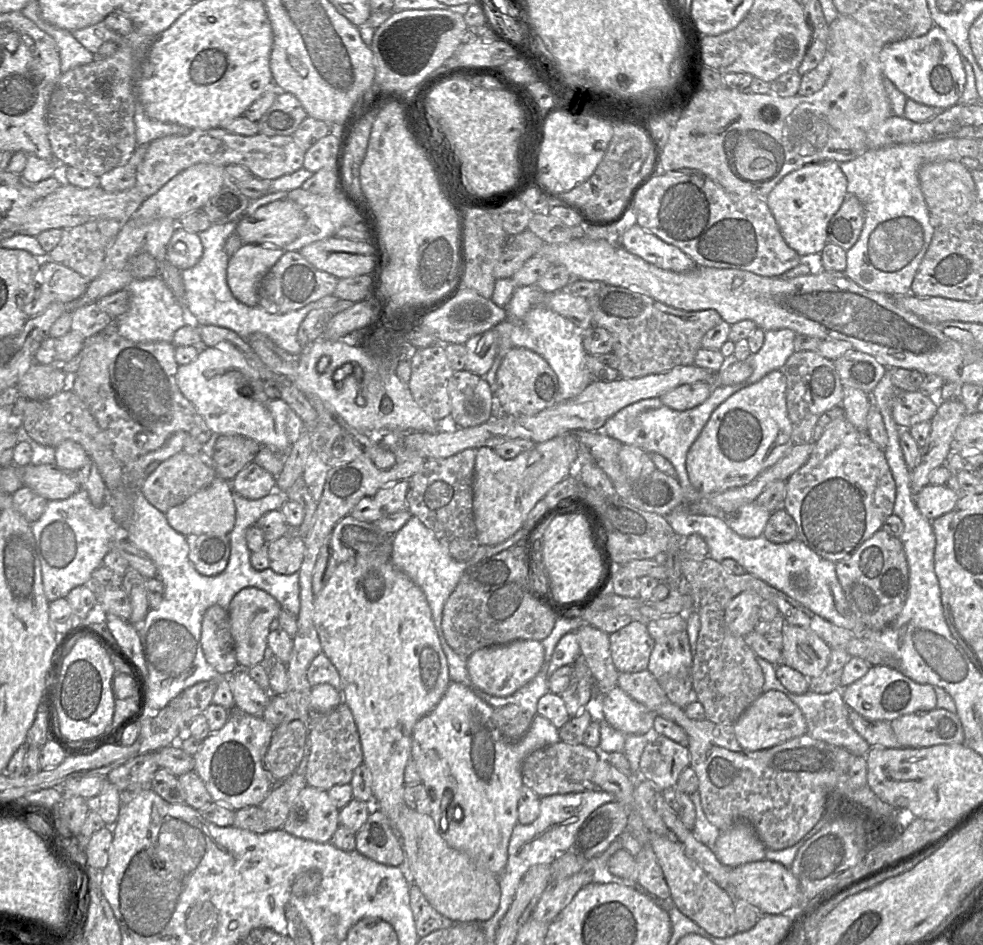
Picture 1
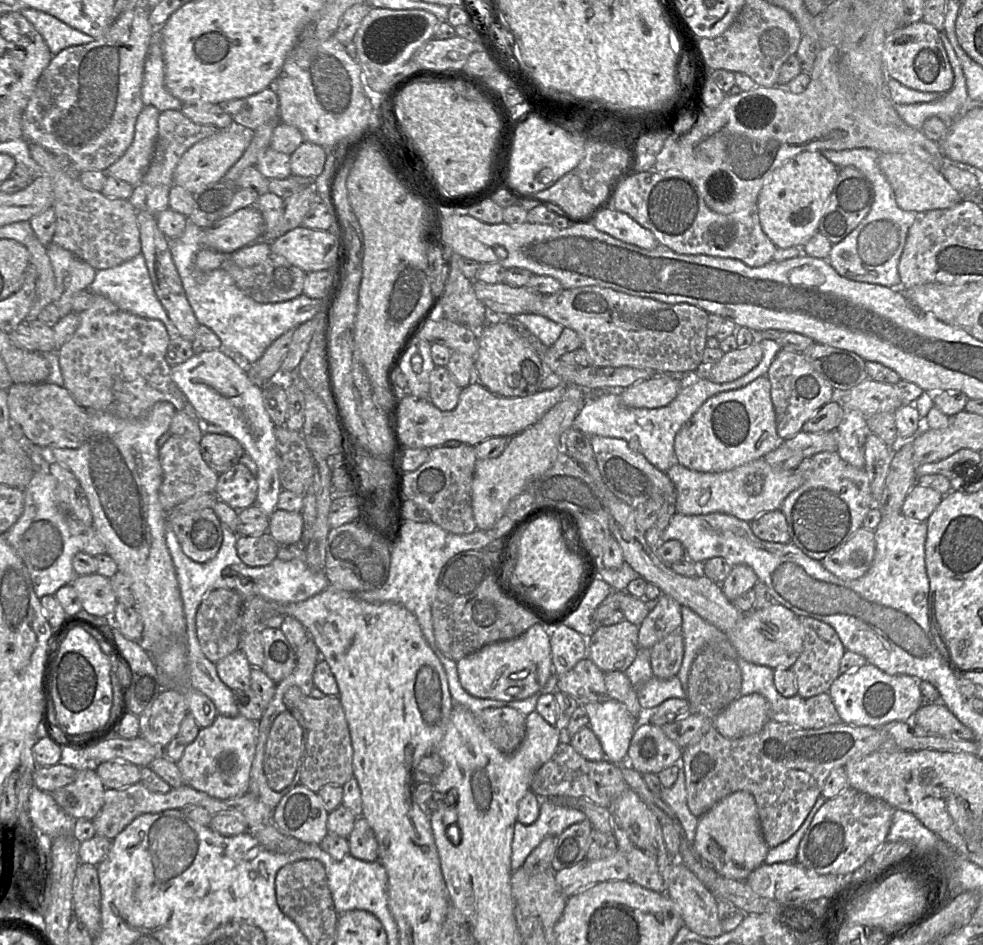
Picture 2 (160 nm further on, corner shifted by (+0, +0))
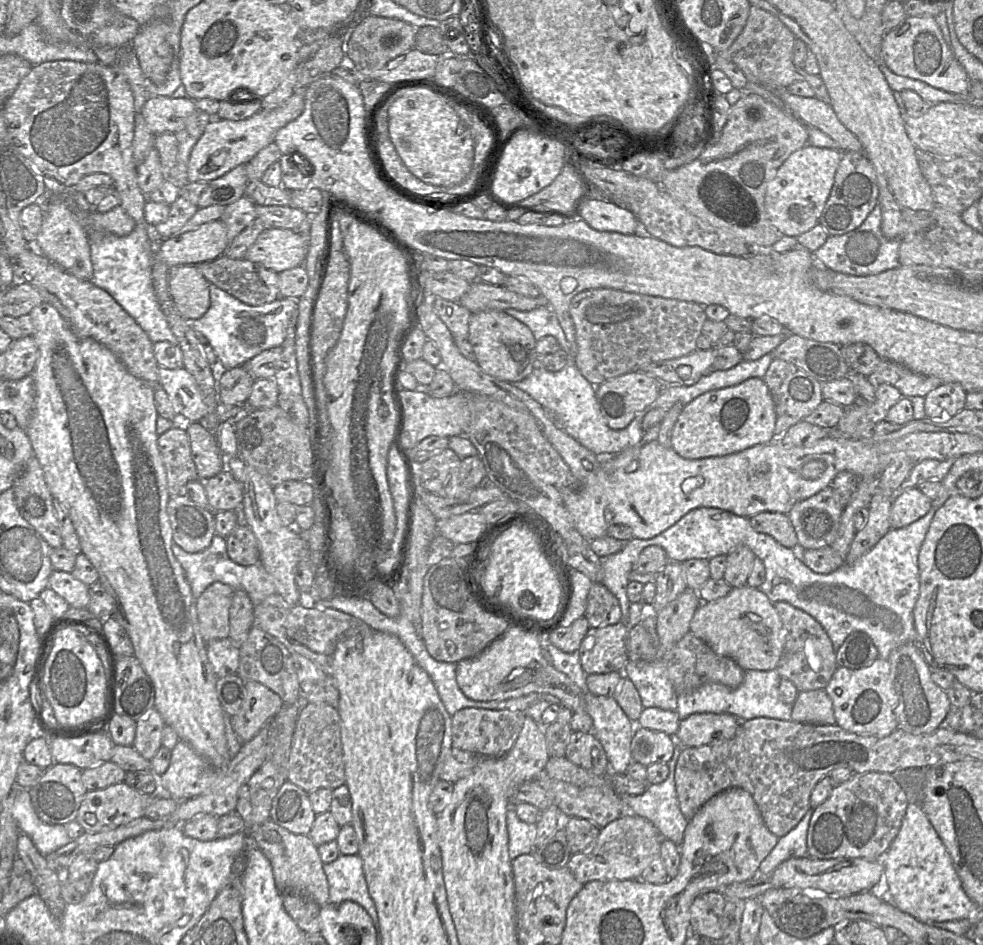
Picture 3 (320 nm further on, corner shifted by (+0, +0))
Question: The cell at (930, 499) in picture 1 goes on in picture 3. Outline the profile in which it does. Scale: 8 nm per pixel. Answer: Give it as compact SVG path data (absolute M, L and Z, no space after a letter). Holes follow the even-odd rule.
M916 487L899 490L892 501L891 529L904 528L924 517L931 509L932 502Z

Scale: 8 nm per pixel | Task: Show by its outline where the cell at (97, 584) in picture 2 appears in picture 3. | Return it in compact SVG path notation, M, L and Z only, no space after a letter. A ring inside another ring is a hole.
M54 570L49 576L48 587L71 607L87 608L90 601L89 586L73 577L71 573Z

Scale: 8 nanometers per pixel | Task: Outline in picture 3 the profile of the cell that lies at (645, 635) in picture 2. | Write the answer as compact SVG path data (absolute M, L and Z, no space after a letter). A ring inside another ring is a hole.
M670 561L655 575L656 595L650 606L655 616L670 602L682 594L687 587L682 564Z

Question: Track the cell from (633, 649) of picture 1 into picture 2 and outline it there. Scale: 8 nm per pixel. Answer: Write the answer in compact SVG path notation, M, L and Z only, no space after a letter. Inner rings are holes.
M627 620L612 626L596 626L587 639L587 658L602 672L623 672L639 651L638 627Z

